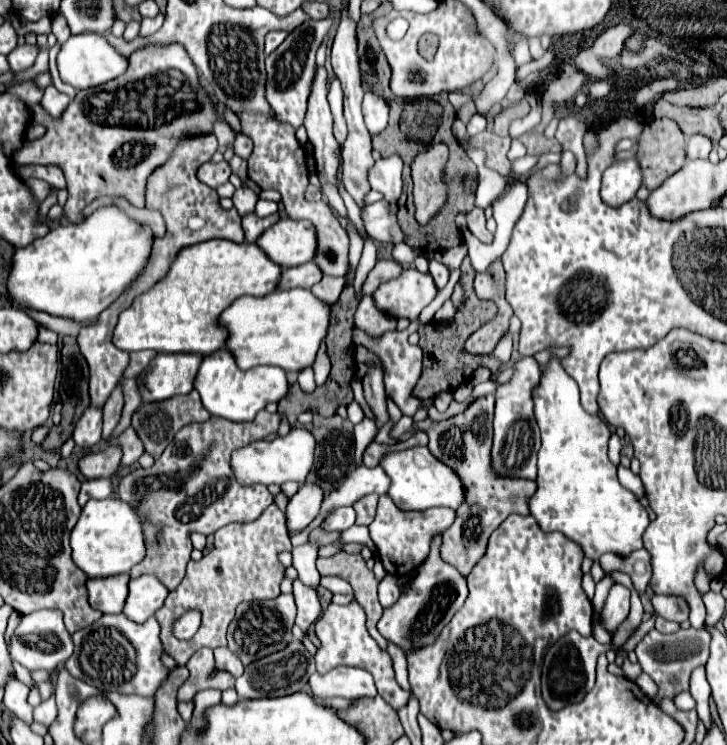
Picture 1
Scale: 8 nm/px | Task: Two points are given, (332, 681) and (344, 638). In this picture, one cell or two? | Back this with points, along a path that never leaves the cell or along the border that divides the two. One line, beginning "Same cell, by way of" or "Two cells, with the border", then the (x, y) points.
Two cells, with the border (316, 671), (326, 674), (337, 666), (357, 667), (368, 670), (373, 675), (378, 693)

